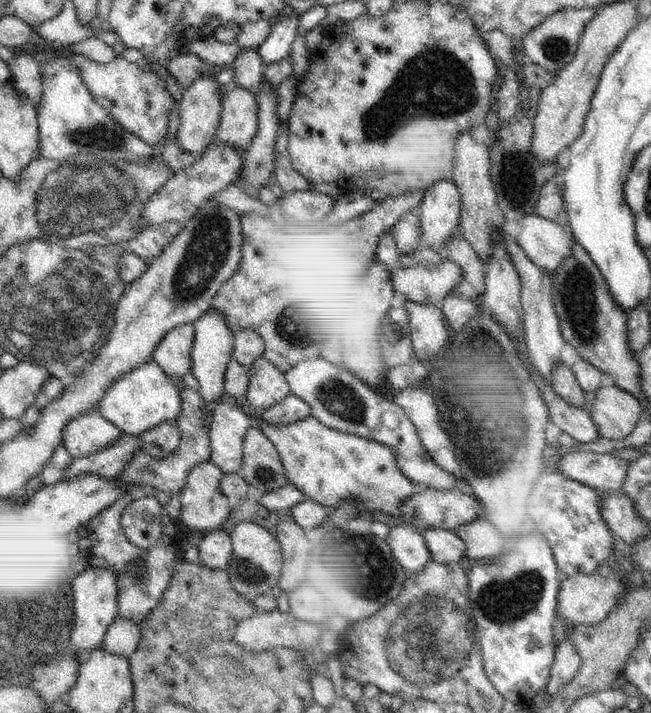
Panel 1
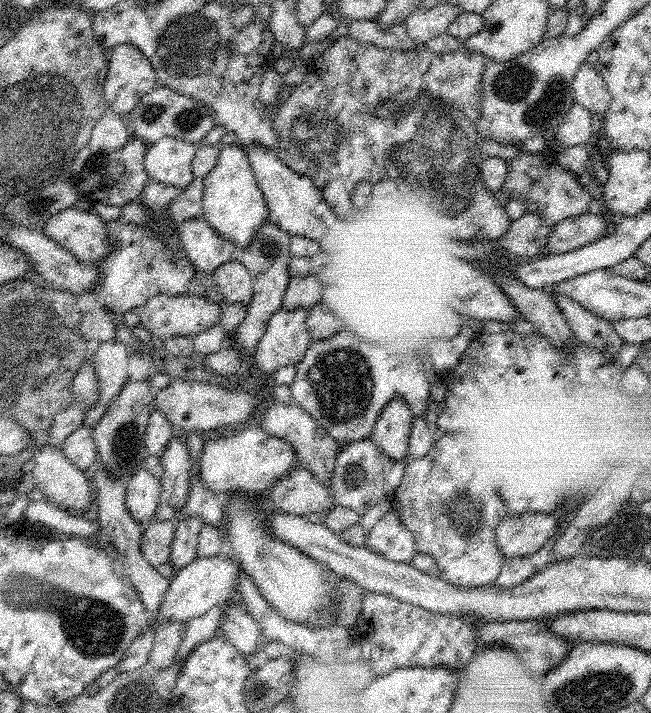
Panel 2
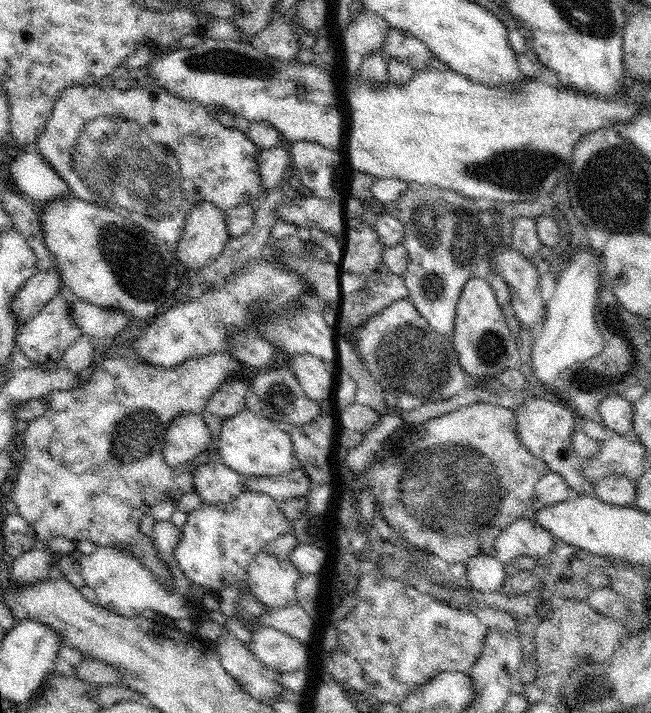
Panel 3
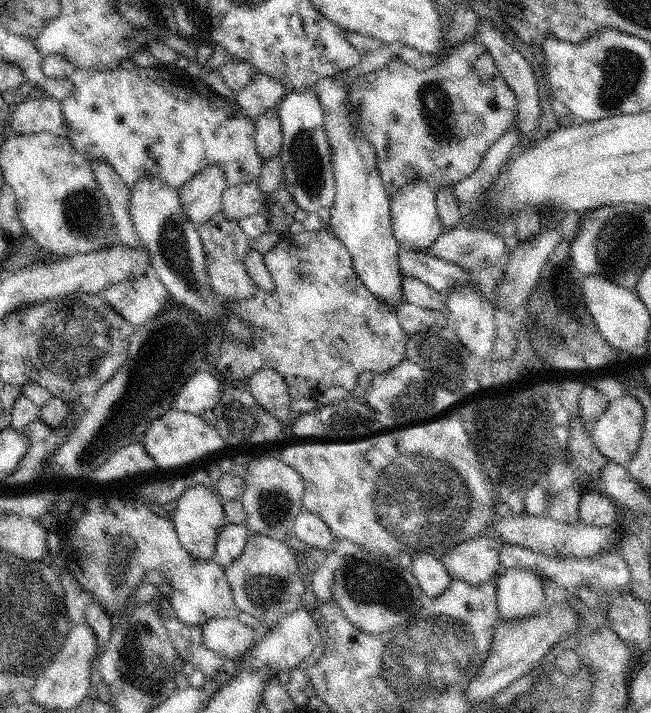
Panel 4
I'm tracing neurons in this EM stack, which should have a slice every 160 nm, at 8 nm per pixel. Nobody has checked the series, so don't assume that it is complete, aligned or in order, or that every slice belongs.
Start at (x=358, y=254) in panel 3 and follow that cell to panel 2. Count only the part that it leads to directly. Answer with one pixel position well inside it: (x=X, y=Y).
(x=345, y=383)

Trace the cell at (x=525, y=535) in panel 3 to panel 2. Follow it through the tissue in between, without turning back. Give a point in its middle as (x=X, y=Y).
(x=155, y=547)

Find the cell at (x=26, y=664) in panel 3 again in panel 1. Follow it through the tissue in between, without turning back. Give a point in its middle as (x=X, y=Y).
(x=56, y=511)

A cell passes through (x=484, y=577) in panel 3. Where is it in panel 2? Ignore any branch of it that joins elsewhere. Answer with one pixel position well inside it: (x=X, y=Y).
(x=143, y=493)

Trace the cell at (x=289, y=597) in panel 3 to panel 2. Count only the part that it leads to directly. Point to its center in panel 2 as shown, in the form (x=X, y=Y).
(x=186, y=316)

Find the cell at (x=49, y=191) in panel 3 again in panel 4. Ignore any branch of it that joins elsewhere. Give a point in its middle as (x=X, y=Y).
(x=31, y=116)

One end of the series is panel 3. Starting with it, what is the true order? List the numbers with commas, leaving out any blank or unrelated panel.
3, 4, 1, 2

